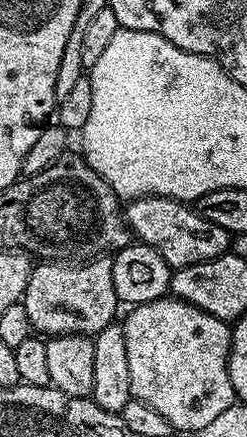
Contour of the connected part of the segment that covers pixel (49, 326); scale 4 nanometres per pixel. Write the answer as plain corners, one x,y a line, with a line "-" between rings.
106,256
91,258
81,264
43,261
31,269
21,302
39,335
99,334
117,319
114,317
120,309
116,288
112,288
112,261

